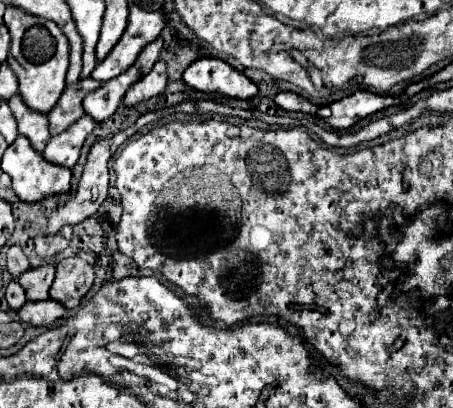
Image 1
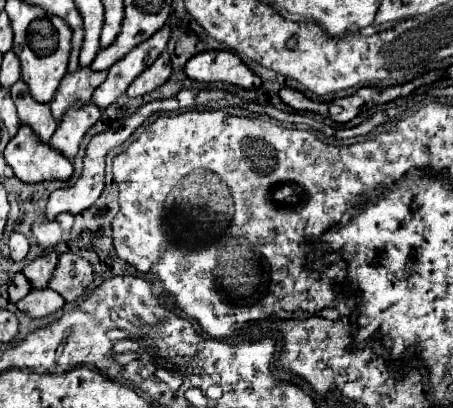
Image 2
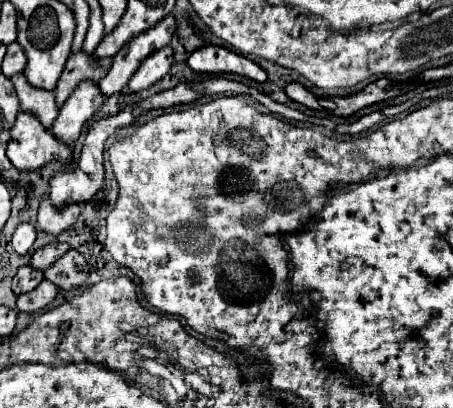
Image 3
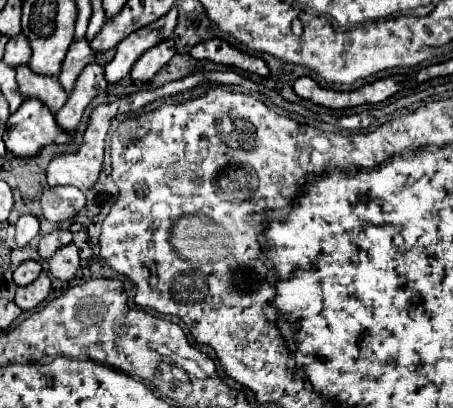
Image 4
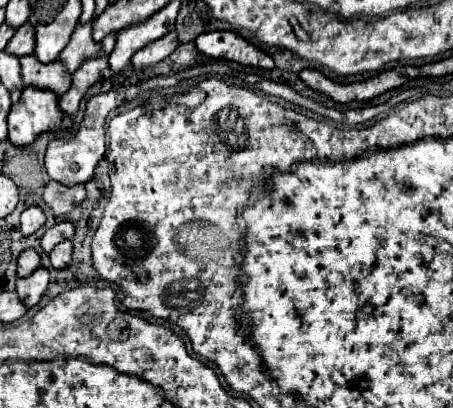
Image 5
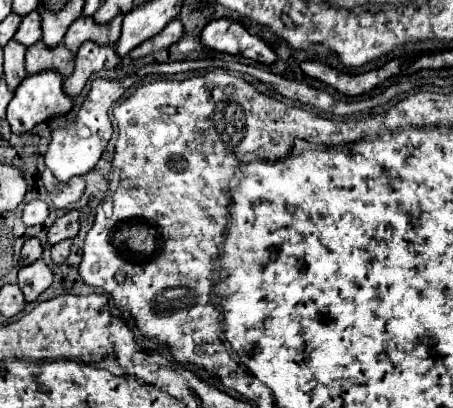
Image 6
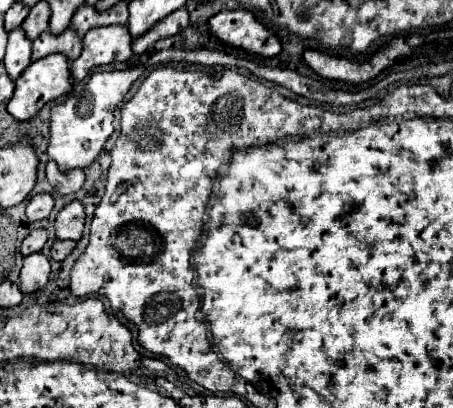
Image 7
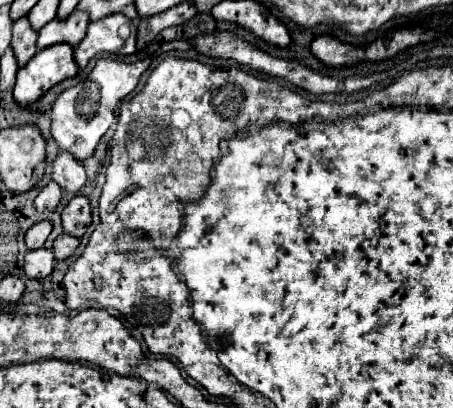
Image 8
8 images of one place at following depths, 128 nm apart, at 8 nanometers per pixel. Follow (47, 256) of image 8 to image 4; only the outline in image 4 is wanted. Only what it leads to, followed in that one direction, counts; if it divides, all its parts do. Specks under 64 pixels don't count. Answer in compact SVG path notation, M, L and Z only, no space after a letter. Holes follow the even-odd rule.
M42 272L32 284L28 284L28 286L18 286L14 302L16 302L22 310L30 310L30 308L38 306L42 300L46 300L48 290L50 290L50 278Z

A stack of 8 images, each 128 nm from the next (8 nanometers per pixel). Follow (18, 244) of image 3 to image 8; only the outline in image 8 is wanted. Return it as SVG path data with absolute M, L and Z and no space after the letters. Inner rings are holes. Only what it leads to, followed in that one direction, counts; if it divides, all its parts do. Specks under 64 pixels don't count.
M50 180L44 188L42 188L42 192L36 196L36 200L34 200L34 204L36 204L36 210L38 212L42 212L42 210L54 210L56 206L58 206L58 202L62 200L62 188L54 182L54 180Z

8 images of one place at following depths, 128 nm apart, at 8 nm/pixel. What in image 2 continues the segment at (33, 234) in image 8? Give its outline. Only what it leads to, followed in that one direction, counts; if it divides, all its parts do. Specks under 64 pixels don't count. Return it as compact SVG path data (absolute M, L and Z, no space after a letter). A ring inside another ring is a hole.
M18 272L18 274L14 276L10 288L8 288L8 294L10 294L10 300L12 300L12 302L18 302L18 300L24 298L30 290L32 290L32 286L28 284L28 278L26 278L22 272Z

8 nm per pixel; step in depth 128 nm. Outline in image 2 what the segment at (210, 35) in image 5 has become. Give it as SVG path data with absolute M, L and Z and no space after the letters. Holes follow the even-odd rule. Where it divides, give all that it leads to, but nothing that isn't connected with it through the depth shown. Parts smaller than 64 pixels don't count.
M208 50L196 54L184 66L188 78L198 82L230 82L242 88L258 88L260 78L242 62L240 56L226 50Z

